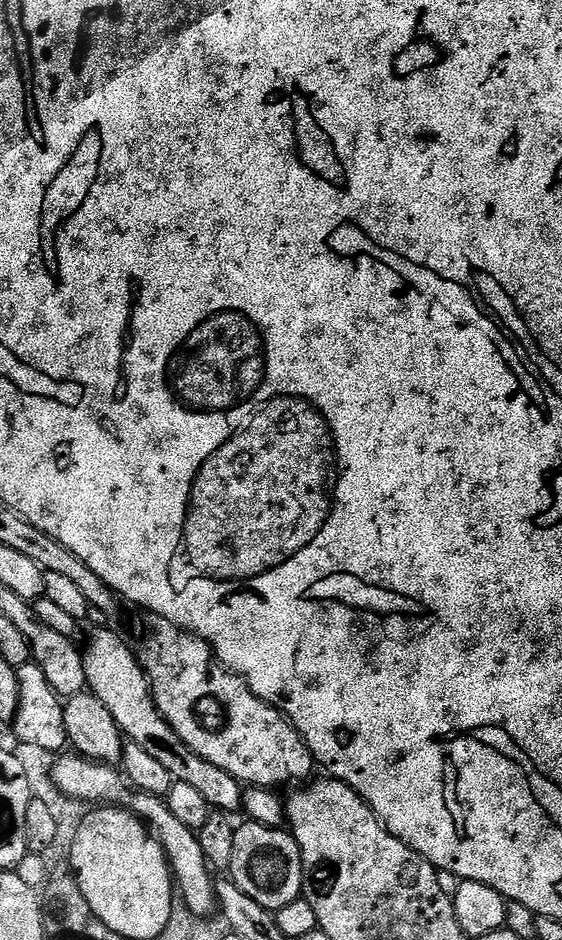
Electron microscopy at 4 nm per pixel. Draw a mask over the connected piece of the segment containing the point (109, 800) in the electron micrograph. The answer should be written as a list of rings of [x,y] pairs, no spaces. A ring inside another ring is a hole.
[[[76,754],[61,755],[54,763],[52,769],[52,780],[65,797],[75,799],[79,802],[94,802],[93,804],[119,804],[129,806],[129,809],[155,831],[154,834],[164,853],[168,857],[169,868],[172,869],[173,881],[176,883],[177,891],[182,893],[186,905],[190,908],[195,919],[210,915],[218,906],[216,898],[215,881],[211,865],[202,851],[199,835],[179,821],[167,803],[158,796],[146,795],[145,792],[133,793],[131,787],[126,783],[125,777],[111,765],[96,763],[83,756]]]

